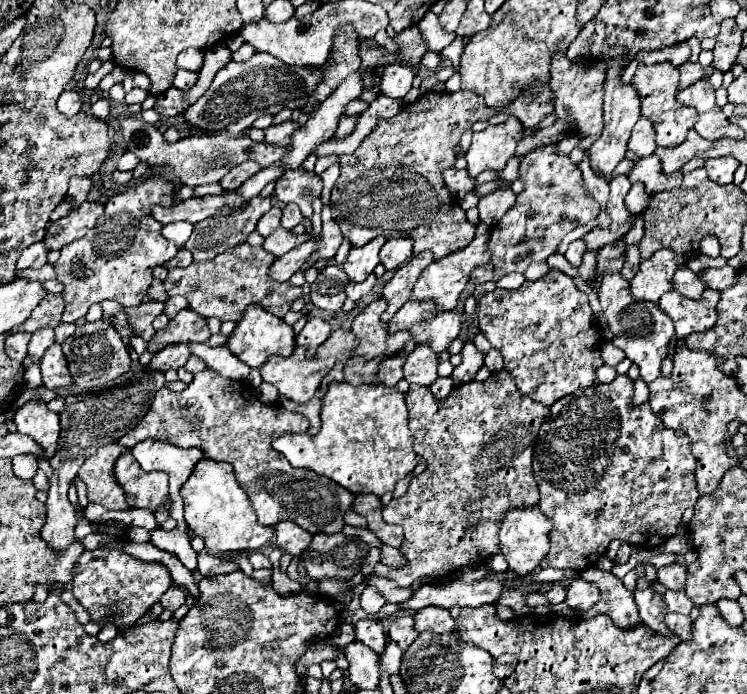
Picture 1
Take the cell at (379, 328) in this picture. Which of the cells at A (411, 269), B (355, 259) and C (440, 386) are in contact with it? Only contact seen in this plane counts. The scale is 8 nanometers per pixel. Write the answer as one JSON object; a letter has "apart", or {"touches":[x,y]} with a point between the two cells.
{"A":{"touches":[383,311]},"B":"apart","C":"apart"}

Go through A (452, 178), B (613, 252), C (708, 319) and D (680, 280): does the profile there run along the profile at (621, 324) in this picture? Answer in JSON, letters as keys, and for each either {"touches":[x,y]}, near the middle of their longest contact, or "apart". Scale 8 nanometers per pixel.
{"A":"apart","B":{"touches":[608,272]},"C":{"touches":[667,316]},"D":"apart"}

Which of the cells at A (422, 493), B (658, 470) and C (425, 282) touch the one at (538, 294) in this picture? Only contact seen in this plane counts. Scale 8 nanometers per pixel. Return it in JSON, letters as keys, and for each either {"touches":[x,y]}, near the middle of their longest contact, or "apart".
{"A":{"touches":[523,392]},"B":{"touches":[572,393]},"C":"apart"}

